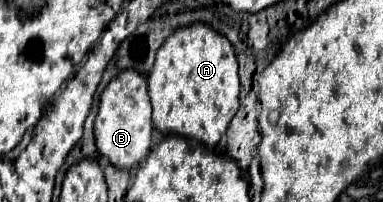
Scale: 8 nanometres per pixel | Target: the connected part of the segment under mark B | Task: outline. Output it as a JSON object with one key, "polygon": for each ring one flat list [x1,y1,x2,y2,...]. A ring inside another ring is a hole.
{"polygon":[[131,68,123,70,107,84,107,88,101,94,99,114,95,120,97,150,103,158,111,160,111,164,117,164,119,168,133,168,151,150,151,134,153,134,153,120,151,120,147,76]]}

